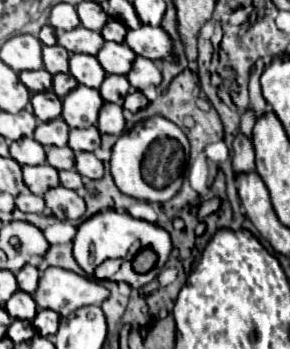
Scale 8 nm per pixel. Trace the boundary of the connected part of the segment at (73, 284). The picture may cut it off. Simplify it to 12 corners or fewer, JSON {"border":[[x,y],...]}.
{"border":[[47,268],[33,300],[69,316],[101,304],[109,290],[93,278]]}

